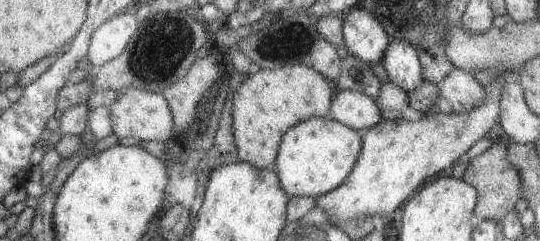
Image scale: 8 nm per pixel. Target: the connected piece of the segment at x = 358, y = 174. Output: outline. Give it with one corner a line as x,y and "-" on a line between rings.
500,71
501,75
499,78
495,78
495,80
491,80
489,84
489,88
487,90
484,89
486,92
486,97
482,100
482,103
480,105
474,106
473,109
470,111
465,111
462,113
453,113
446,109
444,109
441,113
433,114
433,113
425,113
425,118
421,118
419,121
412,121
409,119
381,119
377,124
374,124
371,128
368,128
361,137
361,148
358,154
358,157
356,158
355,164
353,165
353,168
351,169
351,172
344,178
344,181
341,182
339,186
336,186
335,188
332,188
329,192
322,194
321,196
318,196
315,198
315,206
321,210
323,214
325,214
327,220
332,221
333,224
336,220
355,220
356,217
367,217
367,216
373,216
375,214
378,214
381,218
383,218
385,221
389,220
390,216
392,215
393,210
395,208
399,208
403,202
405,202
405,198
409,198
411,196
411,192
413,190
417,190
419,186
424,185
429,181
429,178
431,178
431,175
435,176
438,172
441,172
442,170
447,170
450,166
453,166
453,163
463,154
465,154
466,150
469,150
471,146
473,146
474,142
477,142
481,137
486,135
486,132
493,126
494,120
498,118
498,98
500,95
500,90
502,87
502,84
505,83
509,79
513,79
513,74
509,74
508,71

